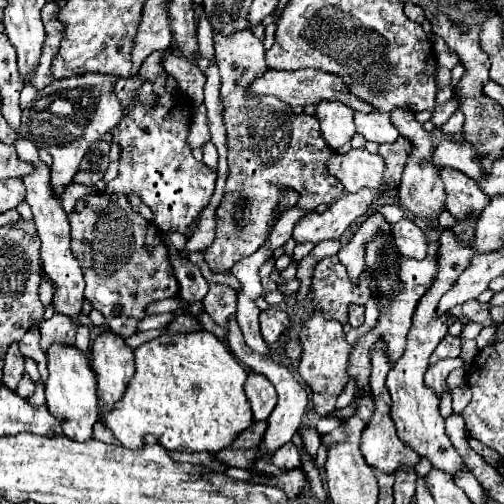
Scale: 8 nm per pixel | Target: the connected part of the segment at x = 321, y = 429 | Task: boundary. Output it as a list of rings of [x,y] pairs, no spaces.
[[[332,416],[331,418],[322,418],[322,420],[320,420],[317,423],[315,429],[316,432],[318,432],[319,437],[322,438],[322,436],[326,436],[328,432],[332,432],[334,428],[339,427],[340,424],[341,424],[341,420]]]

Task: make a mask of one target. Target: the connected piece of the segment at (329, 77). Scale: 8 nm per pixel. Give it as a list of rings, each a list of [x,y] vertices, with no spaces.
[[[268,70],[264,76],[260,76],[252,86],[250,86],[250,94],[270,94],[280,98],[282,102],[290,104],[290,106],[308,106],[308,104],[320,104],[324,100],[338,100],[344,102],[346,106],[354,108],[356,112],[374,112],[374,106],[368,104],[366,100],[350,94],[348,86],[342,82],[340,76],[330,74],[330,72],[322,72],[322,70]]]

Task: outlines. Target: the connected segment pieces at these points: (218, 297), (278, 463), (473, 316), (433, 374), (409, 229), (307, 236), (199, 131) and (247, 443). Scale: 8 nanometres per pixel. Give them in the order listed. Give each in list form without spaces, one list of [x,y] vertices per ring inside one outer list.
[[[210,284],[204,298],[204,310],[210,318],[224,330],[228,330],[228,320],[236,314],[236,290],[224,284]]]
[[[288,442],[280,450],[276,450],[274,458],[272,458],[272,464],[280,470],[294,470],[300,464],[300,456],[298,456],[296,446],[292,442]]]
[[[470,300],[466,304],[460,304],[449,310],[450,316],[460,318],[460,316],[468,316],[470,321],[481,324],[482,326],[493,325],[494,322],[489,316],[489,304],[481,304],[476,300]]]
[[[446,358],[446,360],[440,360],[438,364],[430,366],[428,372],[426,372],[426,386],[432,388],[438,396],[442,396],[444,392],[448,392],[448,386],[446,386],[446,376],[450,370],[454,368],[464,368],[464,360],[462,358]]]
[[[402,218],[396,224],[392,224],[392,234],[396,240],[396,248],[402,256],[416,260],[426,258],[426,250],[428,250],[426,234],[410,218]]]
[[[362,188],[356,194],[344,192],[334,204],[328,206],[324,214],[310,212],[302,218],[294,228],[296,242],[322,242],[330,238],[340,238],[344,230],[360,216],[364,216],[382,196],[382,192],[374,192],[370,188]]]
[[[200,106],[196,108],[192,116],[192,126],[190,126],[190,136],[188,136],[188,146],[200,148],[204,142],[210,140],[210,130],[208,130],[208,118],[206,118],[206,108]]]
[[[256,422],[250,430],[246,430],[246,434],[240,434],[234,440],[232,448],[256,448],[256,446],[260,446],[264,432],[266,432],[266,422]]]

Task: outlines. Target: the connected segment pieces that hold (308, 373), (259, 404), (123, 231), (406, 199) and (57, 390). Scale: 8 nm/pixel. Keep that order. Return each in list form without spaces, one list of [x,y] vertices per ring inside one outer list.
[[[318,310],[304,322],[304,326],[300,330],[300,344],[302,344],[302,358],[298,364],[298,374],[312,390],[314,410],[320,416],[328,416],[334,410],[338,394],[348,384],[346,358],[350,354],[350,344],[344,338],[342,324],[322,318],[322,314],[318,314]]]
[[[248,372],[248,380],[244,384],[244,390],[246,390],[248,402],[252,406],[254,420],[266,420],[276,406],[274,386],[268,382],[268,378],[262,378],[262,374]]]
[[[86,194],[76,202],[68,222],[72,228],[70,250],[80,260],[86,280],[84,298],[104,314],[108,328],[114,334],[124,338],[134,334],[136,324],[144,318],[146,304],[178,294],[178,282],[168,262],[162,232],[152,222],[144,220],[138,212],[134,212],[130,202],[124,200],[124,194]]]
[[[408,106],[394,108],[390,112],[390,120],[398,128],[400,136],[404,136],[412,144],[412,150],[408,154],[408,160],[406,160],[406,166],[404,166],[404,174],[402,174],[402,186],[398,186],[400,204],[412,218],[420,218],[420,220],[424,220],[428,224],[436,222],[440,212],[444,210],[446,194],[444,194],[444,186],[442,186],[442,180],[440,180],[440,172],[430,162],[430,154],[434,152],[432,136],[430,136],[430,132],[426,132],[422,128],[422,124],[414,118],[414,112]]]
[[[52,346],[48,354],[50,378],[46,384],[46,406],[54,418],[62,420],[62,434],[86,442],[92,438],[92,428],[98,422],[98,396],[94,390],[94,370],[88,366],[88,356],[76,346]]]

